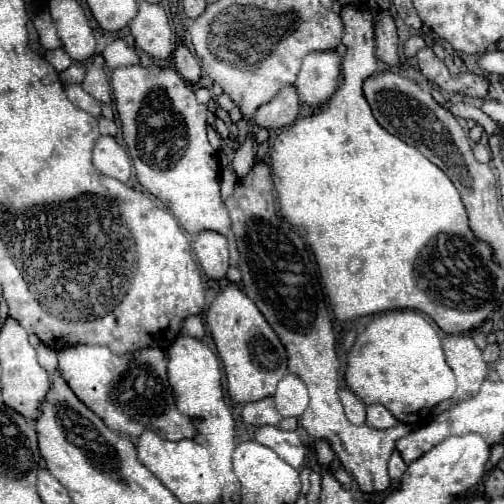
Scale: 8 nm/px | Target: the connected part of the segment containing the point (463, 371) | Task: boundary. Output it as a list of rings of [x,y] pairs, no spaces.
[[[445,334],[443,348],[447,364],[457,376],[455,400],[471,398],[479,392],[481,382],[487,378],[487,364],[471,334]]]

